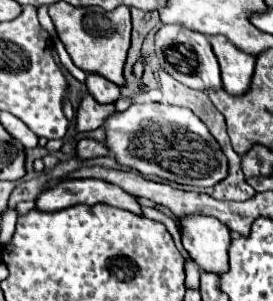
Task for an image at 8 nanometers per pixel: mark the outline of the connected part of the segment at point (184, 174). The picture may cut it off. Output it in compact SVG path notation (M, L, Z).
M159 102L131 104L123 112L113 112L103 126L109 154L117 164L133 168L143 176L159 176L191 186L211 186L227 176L225 154L205 124L189 108L163 106Z

